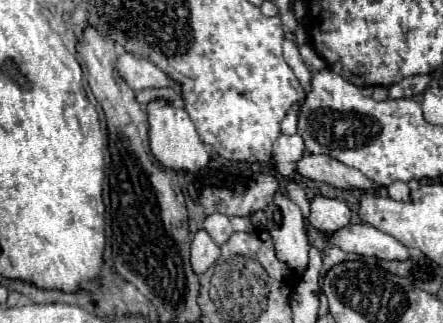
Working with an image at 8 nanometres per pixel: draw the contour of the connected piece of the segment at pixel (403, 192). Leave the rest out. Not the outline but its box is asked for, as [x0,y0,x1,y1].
[387,182,411,202]

